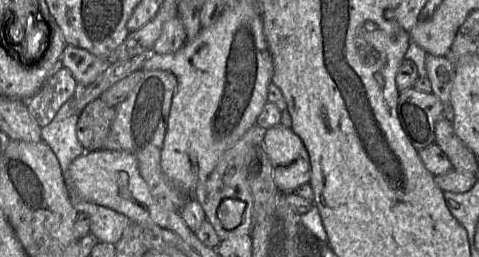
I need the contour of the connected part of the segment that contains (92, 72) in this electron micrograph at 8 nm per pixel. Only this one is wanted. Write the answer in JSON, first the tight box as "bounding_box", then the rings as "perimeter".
{"bounding_box":[60,45,110,86],"perimeter":[[[67,45],[60,65],[67,68],[78,84],[87,86],[110,65],[108,58],[98,57],[85,49]]]}

